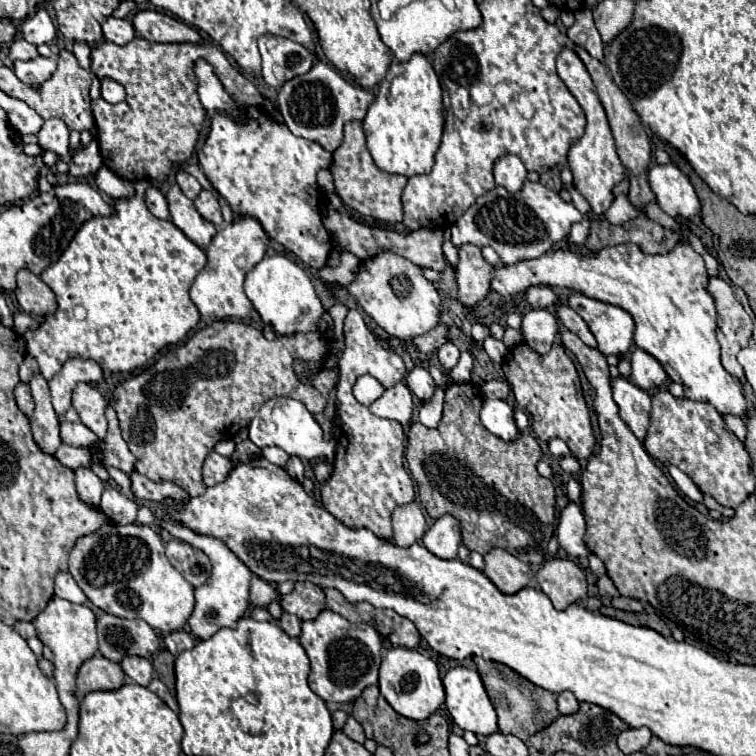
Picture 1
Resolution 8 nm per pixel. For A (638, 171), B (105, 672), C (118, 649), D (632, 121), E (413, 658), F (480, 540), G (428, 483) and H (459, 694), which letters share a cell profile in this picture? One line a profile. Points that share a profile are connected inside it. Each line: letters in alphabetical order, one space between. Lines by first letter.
A D
B
C
E
F G
H

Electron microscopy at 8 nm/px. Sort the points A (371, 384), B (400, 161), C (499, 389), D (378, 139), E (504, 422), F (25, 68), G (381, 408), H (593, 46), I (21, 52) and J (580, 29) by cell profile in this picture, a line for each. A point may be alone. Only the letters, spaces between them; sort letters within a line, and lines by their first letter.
A
B D
C
E
F
G
H J
I

